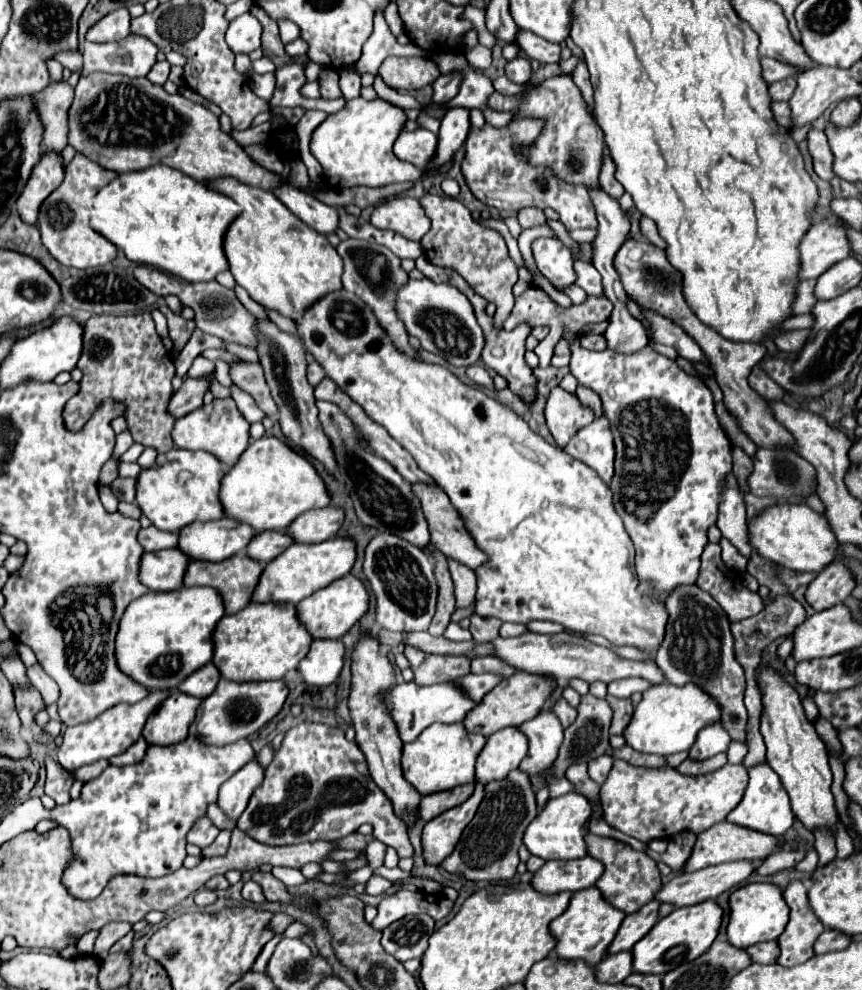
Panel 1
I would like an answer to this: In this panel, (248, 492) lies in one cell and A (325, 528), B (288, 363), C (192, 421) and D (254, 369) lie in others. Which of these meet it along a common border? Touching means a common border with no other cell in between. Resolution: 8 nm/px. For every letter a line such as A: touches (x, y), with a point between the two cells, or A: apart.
A: touches (303, 512)
B: touches (293, 446)
C: touches (240, 457)
D: apart

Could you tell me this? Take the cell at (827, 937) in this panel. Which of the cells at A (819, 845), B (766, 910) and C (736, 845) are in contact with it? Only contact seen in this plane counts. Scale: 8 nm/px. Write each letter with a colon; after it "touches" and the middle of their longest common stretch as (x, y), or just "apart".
A: apart
B: apart
C: apart

